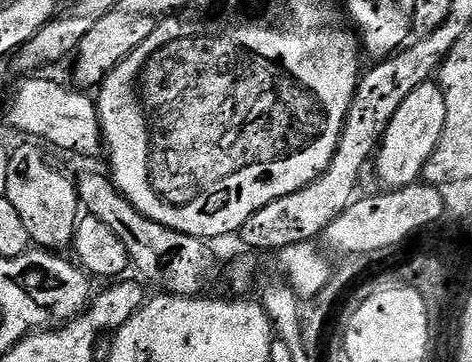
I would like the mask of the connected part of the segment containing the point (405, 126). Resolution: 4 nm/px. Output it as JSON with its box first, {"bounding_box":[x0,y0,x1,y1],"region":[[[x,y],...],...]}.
{"bounding_box":[373,81,445,189],"region":[[[430,81],[402,101],[397,113],[389,122],[387,131],[383,134],[383,142],[377,148],[373,159],[373,167],[379,170],[379,179],[387,189],[407,187],[410,183],[420,182],[425,161],[437,149],[437,141],[441,141],[441,133],[445,129],[445,97],[443,88],[438,82]]]}

